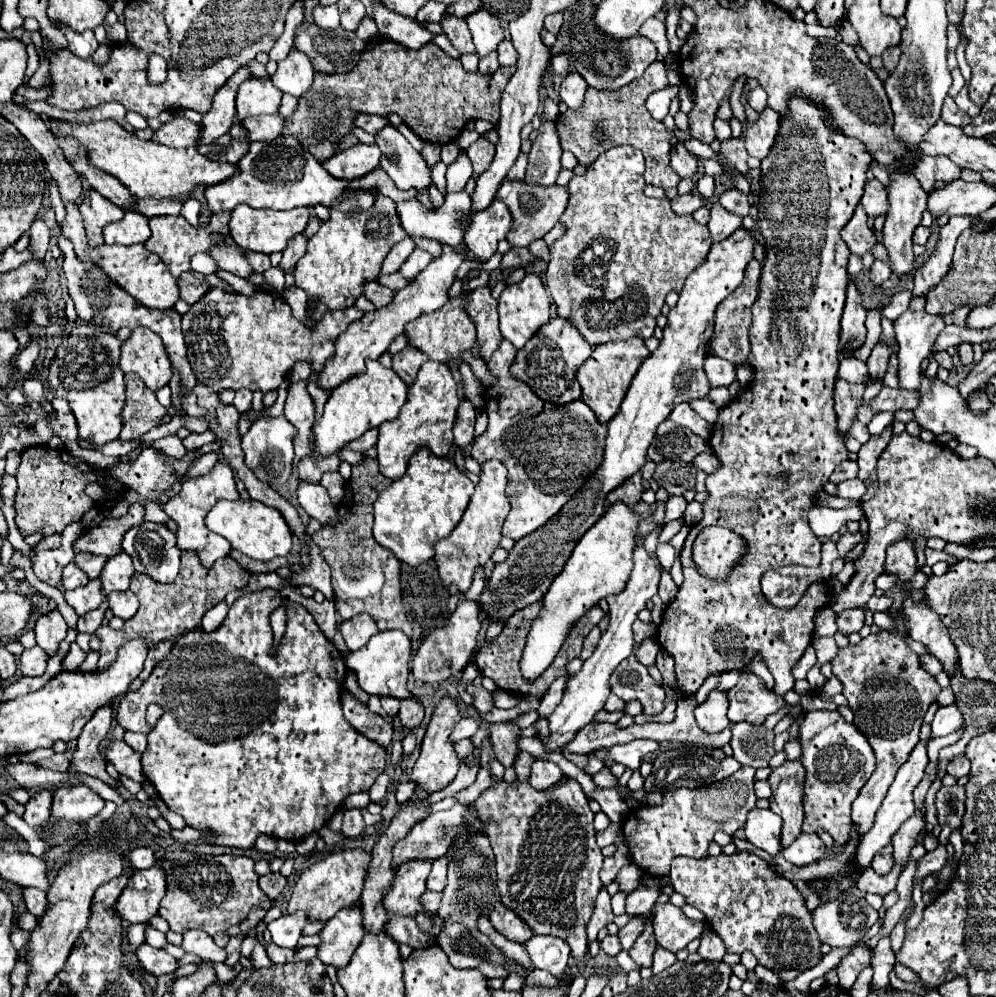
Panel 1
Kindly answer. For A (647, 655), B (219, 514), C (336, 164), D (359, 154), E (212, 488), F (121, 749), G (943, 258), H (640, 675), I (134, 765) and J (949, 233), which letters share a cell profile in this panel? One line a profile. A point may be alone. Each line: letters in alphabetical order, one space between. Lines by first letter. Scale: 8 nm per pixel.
A
B
C D
E
F I
G J
H

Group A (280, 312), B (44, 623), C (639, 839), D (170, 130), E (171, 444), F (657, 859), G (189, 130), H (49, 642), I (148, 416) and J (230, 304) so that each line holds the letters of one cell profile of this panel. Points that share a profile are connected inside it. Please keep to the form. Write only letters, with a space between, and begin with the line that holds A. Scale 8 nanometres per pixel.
A J
B H
C F
D G
E
I

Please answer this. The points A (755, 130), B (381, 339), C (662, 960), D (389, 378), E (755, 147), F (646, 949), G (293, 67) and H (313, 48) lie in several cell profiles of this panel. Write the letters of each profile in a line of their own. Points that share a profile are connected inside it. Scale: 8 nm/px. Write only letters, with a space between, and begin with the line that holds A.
A E
B
C
D
F
G
H

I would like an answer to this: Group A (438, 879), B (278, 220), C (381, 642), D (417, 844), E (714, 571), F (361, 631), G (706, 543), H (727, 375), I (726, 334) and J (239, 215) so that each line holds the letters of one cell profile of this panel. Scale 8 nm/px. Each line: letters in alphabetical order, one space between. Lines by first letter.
A
B J
C
D
E G
F
H
I

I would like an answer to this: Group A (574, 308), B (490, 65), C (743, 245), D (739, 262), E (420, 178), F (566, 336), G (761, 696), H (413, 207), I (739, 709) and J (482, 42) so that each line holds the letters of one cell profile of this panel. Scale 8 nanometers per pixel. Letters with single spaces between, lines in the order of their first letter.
A
B
C D
E
F
G I
H
J

